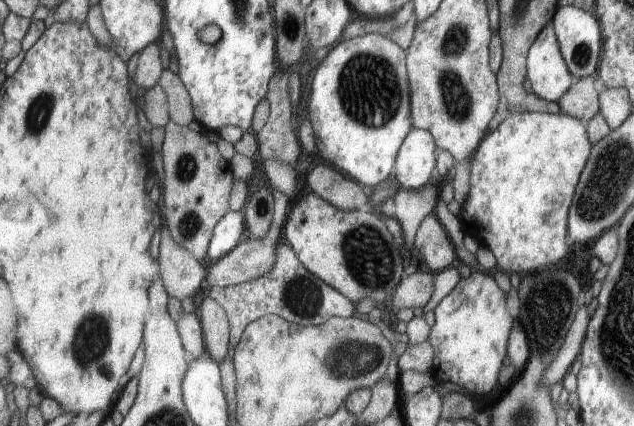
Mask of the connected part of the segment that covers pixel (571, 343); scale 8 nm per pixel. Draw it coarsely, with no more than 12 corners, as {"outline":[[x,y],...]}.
{"outline":[[586,307],[565,335],[557,355],[543,374],[545,384],[556,383],[580,353],[587,330]]}

